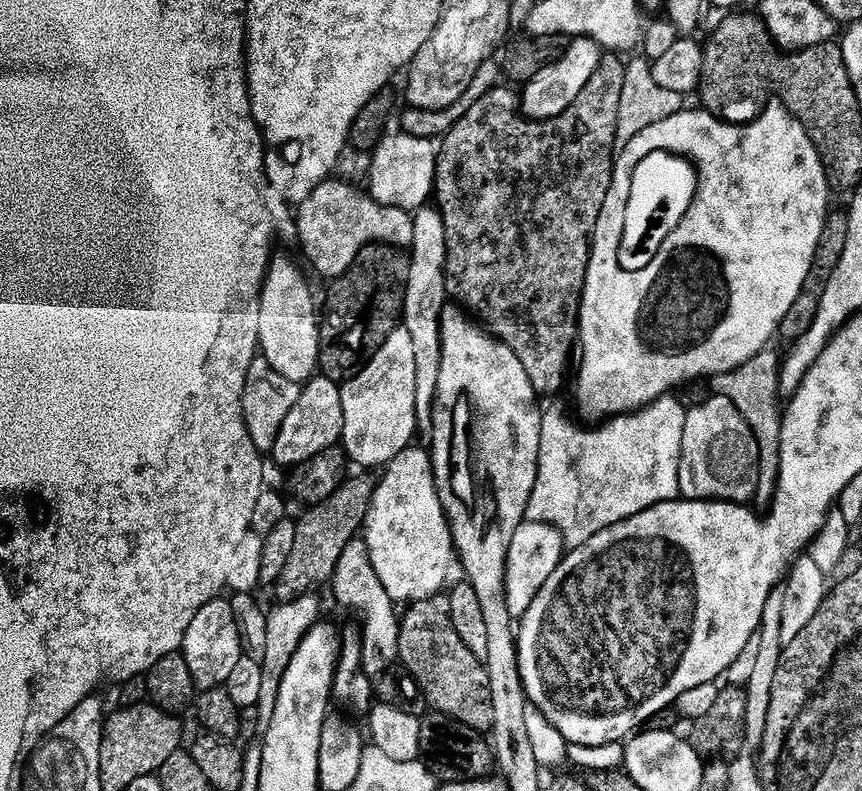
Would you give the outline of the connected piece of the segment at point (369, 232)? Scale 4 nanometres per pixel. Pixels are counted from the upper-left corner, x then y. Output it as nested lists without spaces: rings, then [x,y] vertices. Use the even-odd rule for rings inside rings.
[[[329,178],[315,185],[312,194],[302,204],[297,205],[294,218],[298,223],[300,248],[303,248],[313,268],[328,280],[344,274],[367,244],[395,244],[398,248],[407,249],[414,234],[413,213],[404,212],[394,206],[382,206],[367,191],[360,189],[359,192],[348,183],[336,179]]]

